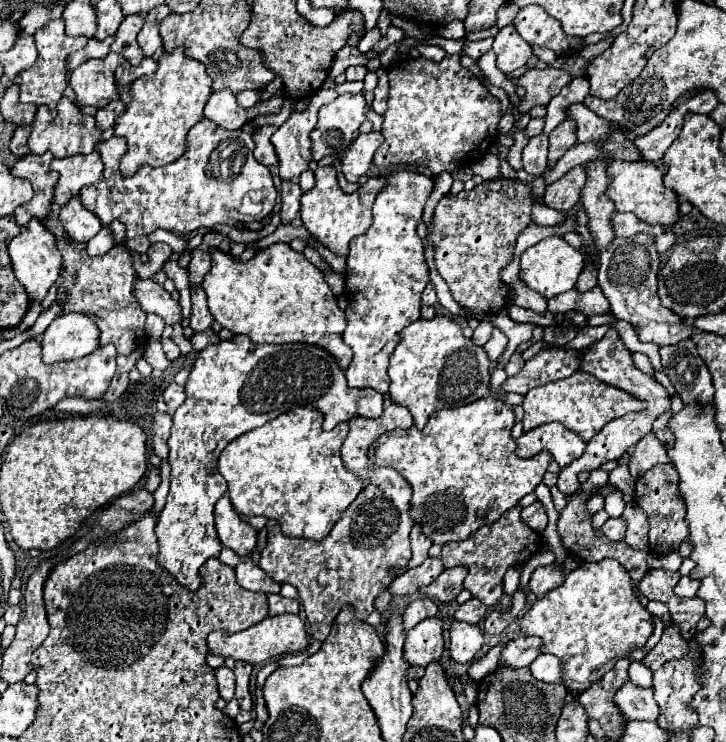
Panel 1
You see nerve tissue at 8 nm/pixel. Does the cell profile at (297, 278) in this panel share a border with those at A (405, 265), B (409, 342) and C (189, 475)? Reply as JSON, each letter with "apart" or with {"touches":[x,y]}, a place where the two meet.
{"A":{"touches":[345,342]},"B":"apart","C":{"touches":[295,342]}}

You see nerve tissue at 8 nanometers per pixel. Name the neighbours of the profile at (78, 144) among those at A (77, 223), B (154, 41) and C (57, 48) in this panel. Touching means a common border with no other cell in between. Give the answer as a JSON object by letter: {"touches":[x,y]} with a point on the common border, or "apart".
{"A":"apart","B":"apart","C":{"touches":[46,107]}}

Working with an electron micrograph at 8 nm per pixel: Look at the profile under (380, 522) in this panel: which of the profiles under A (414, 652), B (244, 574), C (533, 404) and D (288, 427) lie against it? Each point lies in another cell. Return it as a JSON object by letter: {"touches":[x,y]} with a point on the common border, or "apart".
{"A":"apart","B":{"touches":[268,573]},"C":"apart","D":{"touches":[328,532]}}

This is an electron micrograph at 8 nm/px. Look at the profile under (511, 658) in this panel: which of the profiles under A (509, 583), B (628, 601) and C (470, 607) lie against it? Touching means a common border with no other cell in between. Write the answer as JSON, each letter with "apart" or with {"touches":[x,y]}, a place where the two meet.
{"A":"apart","B":{"touches":[539,640]},"C":"apart"}

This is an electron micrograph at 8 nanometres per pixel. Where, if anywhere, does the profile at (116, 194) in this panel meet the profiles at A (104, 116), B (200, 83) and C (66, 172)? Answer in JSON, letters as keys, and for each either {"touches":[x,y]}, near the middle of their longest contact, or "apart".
{"A":"apart","B":{"touches":[163,165]},"C":{"touches":[90,184]}}

